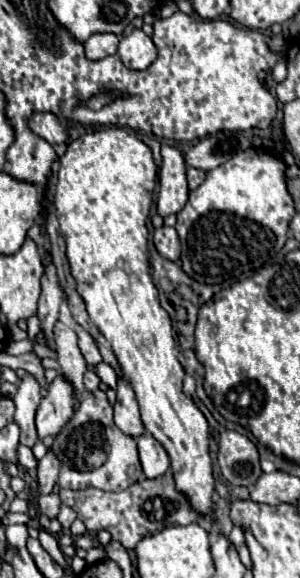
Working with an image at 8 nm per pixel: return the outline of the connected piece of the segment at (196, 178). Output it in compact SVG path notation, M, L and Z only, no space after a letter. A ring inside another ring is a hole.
M188 168L188 186L190 186L190 190L196 190L196 186L200 186L202 182L204 182L204 176L206 176L206 172L204 170L198 170L198 168Z

